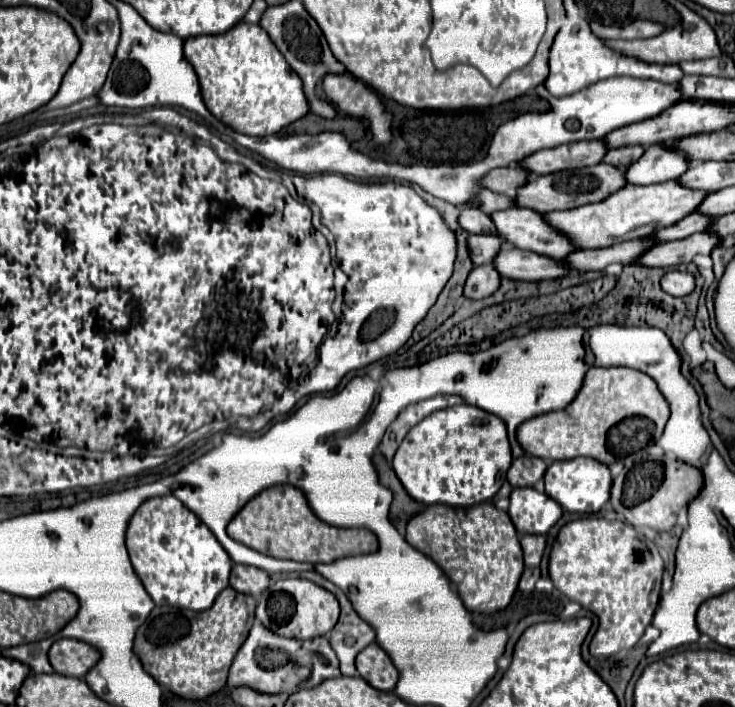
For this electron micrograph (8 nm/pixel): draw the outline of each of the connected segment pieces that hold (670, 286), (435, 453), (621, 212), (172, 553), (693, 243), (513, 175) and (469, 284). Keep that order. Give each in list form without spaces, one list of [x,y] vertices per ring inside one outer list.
[[[670,271],[662,277],[662,289],[674,297],[686,297],[694,291],[694,277],[692,273]]]
[[[456,405],[428,415],[400,443],[392,467],[410,493],[420,503],[444,503],[450,507],[472,507],[490,501],[510,467],[512,453],[502,419],[470,405]]]
[[[678,181],[658,183],[658,185],[624,185],[614,195],[600,203],[582,205],[570,211],[550,211],[542,215],[542,219],[560,231],[576,249],[584,249],[584,245],[616,245],[630,239],[642,239],[642,235],[650,235],[660,227],[668,227],[678,219],[690,215],[694,207],[706,197],[704,191],[690,191],[684,189]]]
[[[172,495],[152,497],[138,507],[138,511],[132,515],[128,523],[126,549],[128,545],[130,545],[132,567],[156,605],[166,603],[166,605],[186,607],[192,611],[204,611],[206,607],[210,607],[210,603],[214,603],[218,591],[222,591],[222,587],[228,587],[228,577],[232,569],[232,561],[228,553],[216,541],[212,531],[186,505],[182,505],[182,501],[178,501]]]
[[[698,233],[690,235],[682,241],[670,241],[652,245],[648,251],[644,251],[634,263],[644,267],[674,267],[674,265],[688,265],[694,255],[704,253],[710,255],[710,251],[718,245],[718,239],[712,233]]]
[[[504,167],[504,169],[494,169],[490,171],[488,175],[484,175],[480,179],[480,185],[484,189],[490,189],[490,191],[498,191],[502,195],[508,195],[508,197],[514,197],[514,191],[518,187],[522,187],[524,183],[524,177],[526,177],[526,171],[522,171],[522,167]]]
[[[492,265],[474,267],[464,283],[464,297],[466,299],[484,299],[490,297],[500,287],[500,275],[494,271]]]

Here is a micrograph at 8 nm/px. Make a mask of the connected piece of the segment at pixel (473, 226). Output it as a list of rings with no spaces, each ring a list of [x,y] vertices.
[[[466,207],[458,215],[458,223],[468,233],[484,233],[484,235],[496,235],[494,223],[490,223],[490,217],[478,211],[476,207]]]

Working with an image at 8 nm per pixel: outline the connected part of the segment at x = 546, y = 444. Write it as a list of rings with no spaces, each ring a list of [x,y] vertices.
[[[590,367],[574,401],[562,409],[538,415],[518,427],[522,449],[540,459],[592,457],[604,465],[624,461],[636,451],[656,443],[664,431],[670,409],[656,381],[628,367]]]

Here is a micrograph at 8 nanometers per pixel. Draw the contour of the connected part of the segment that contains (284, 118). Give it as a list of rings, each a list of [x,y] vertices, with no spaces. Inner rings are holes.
[[[240,21],[222,35],[186,39],[184,57],[198,75],[208,111],[238,133],[252,137],[274,135],[308,113],[302,81],[258,25]]]

